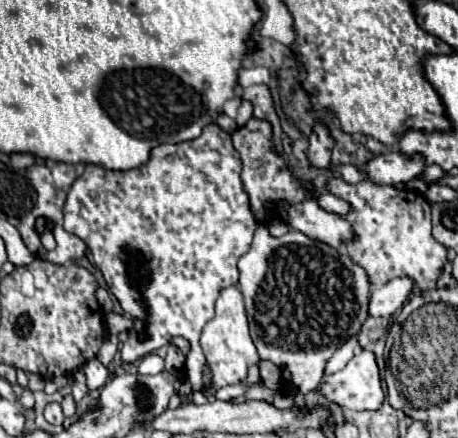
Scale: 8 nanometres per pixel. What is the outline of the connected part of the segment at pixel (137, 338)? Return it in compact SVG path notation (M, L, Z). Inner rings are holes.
M210 123L204 127L202 135L196 137L196 139L190 139L190 141L182 141L182 143L176 143L176 145L170 145L170 143L162 143L158 147L154 147L150 151L150 159L136 167L136 169L128 169L128 171L112 171L112 169L104 169L100 165L88 165L86 171L72 183L70 191L68 191L68 197L66 197L66 205L64 205L64 229L76 237L80 237L90 253L92 253L92 259L94 259L94 265L102 271L104 275L104 281L110 289L110 293L120 301L122 309L126 315L132 317L134 321L134 327L128 331L128 339L126 343L122 345L122 361L124 363L134 363L138 359L142 359L144 355L148 353L154 353L156 349L160 349L162 345L168 345L168 341L176 335L184 337L190 341L192 345L192 357L194 357L194 371L188 371L190 375L188 381L192 383L192 389L194 391L200 391L204 385L202 385L202 367L204 367L204 353L200 349L200 333L202 333L202 327L214 317L214 301L218 297L218 293L224 289L224 287L230 287L230 285L236 285L238 283L238 259L250 249L250 243L252 243L252 233L256 229L256 219L254 219L254 213L250 209L250 199L246 197L246 191L242 189L242 179L240 179L240 171L242 171L242 161L238 157L238 151L234 149L232 141L230 141L230 133L226 133L222 127L218 127L216 123Z

